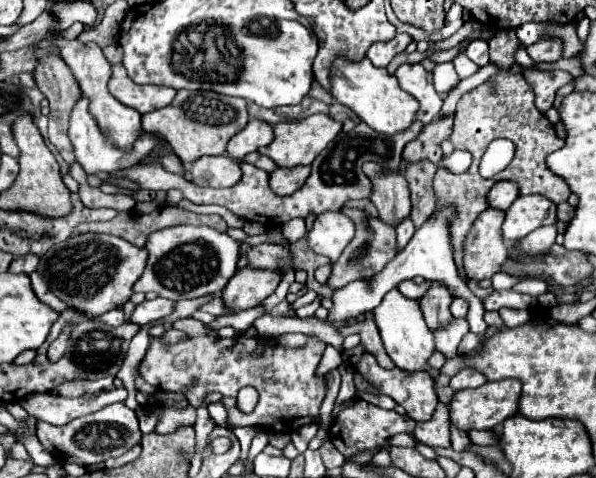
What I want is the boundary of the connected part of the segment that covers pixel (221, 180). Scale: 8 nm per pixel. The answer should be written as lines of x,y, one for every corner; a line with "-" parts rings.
229,155
201,157
191,165
191,175
199,187
231,187
241,179
241,169

